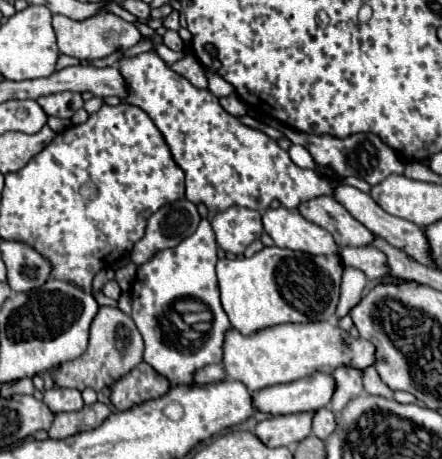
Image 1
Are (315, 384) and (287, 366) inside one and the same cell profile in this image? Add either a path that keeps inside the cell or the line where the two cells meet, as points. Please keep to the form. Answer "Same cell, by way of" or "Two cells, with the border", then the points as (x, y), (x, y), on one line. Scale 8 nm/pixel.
Two cells, with the border (252, 393), (269, 386), (294, 382), (299, 380), (299, 378), (304, 378), (314, 373), (333, 375)

